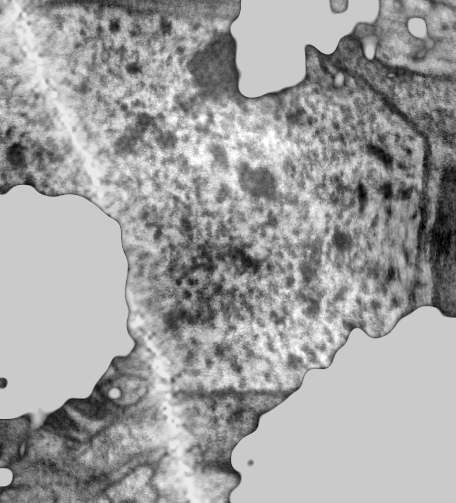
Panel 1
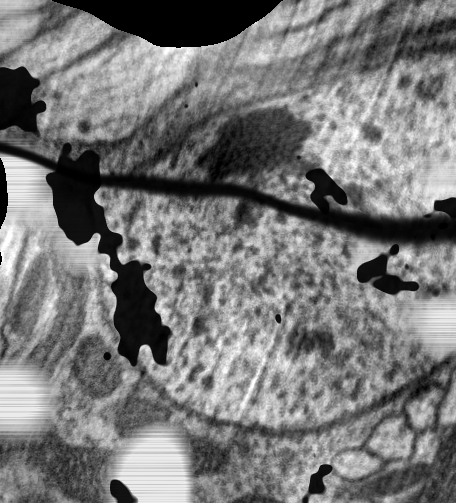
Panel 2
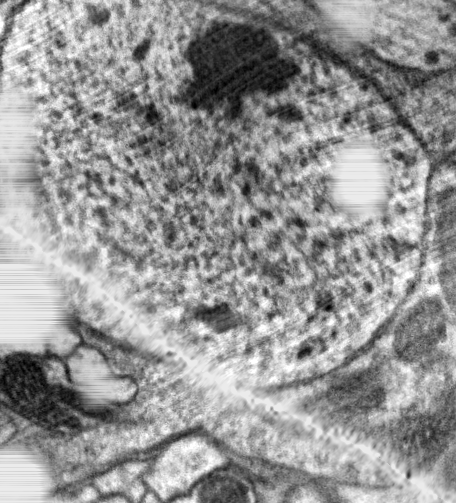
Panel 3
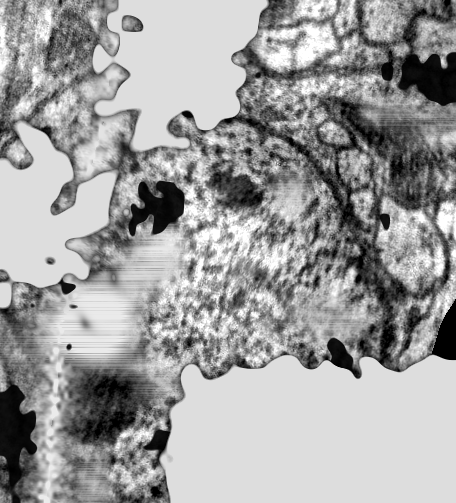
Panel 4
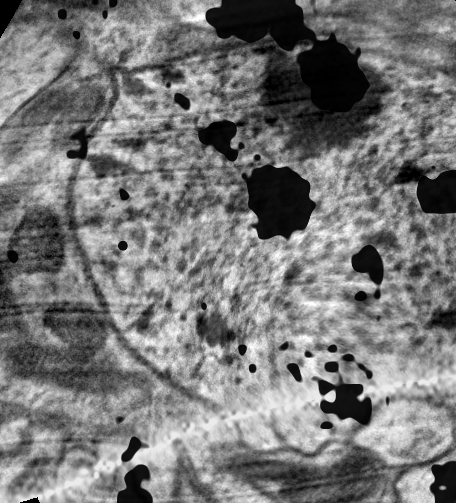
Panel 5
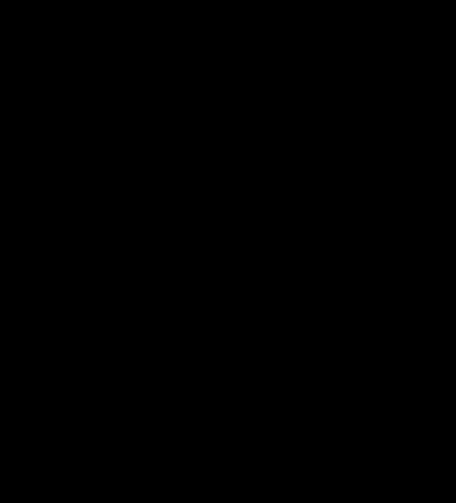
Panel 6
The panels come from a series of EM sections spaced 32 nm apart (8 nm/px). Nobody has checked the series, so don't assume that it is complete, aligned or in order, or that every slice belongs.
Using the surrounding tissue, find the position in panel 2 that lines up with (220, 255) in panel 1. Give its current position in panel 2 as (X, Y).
(286, 273)

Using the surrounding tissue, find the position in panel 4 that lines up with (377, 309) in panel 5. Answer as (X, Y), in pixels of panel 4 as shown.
(290, 330)

